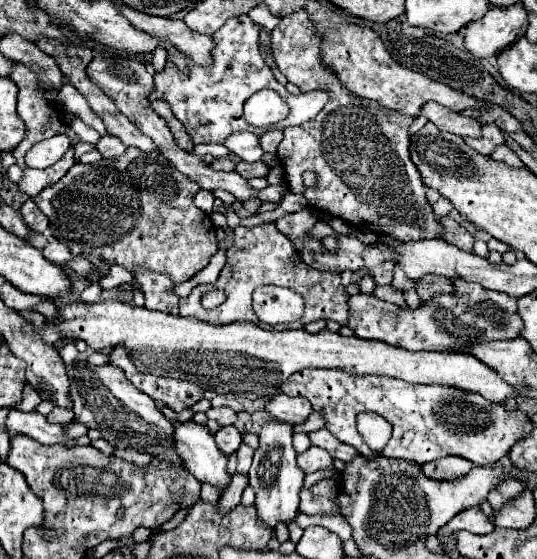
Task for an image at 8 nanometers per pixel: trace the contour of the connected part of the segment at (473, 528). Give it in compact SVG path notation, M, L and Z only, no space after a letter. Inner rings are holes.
M468 508L460 514L456 514L446 526L444 526L444 536L450 536L456 530L468 530L472 534L488 534L494 530L494 526L488 522L484 512L480 508Z

